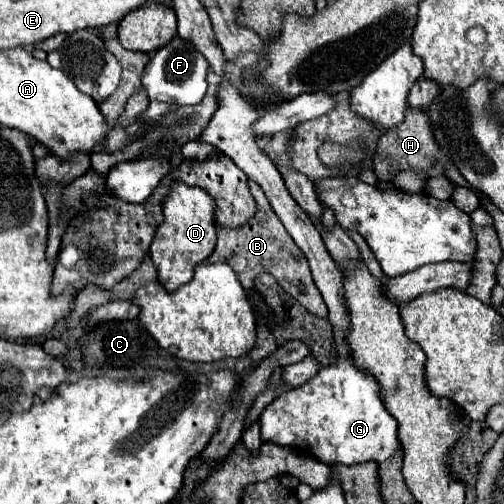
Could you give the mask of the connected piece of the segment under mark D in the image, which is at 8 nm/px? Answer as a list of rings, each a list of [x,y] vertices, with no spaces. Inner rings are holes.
[[[182,181],[170,183],[170,191],[164,197],[162,213],[164,221],[158,225],[154,241],[150,245],[150,257],[158,269],[158,279],[168,291],[176,291],[188,283],[194,275],[194,267],[200,265],[216,247],[216,219],[214,201],[206,191],[188,187]]]

